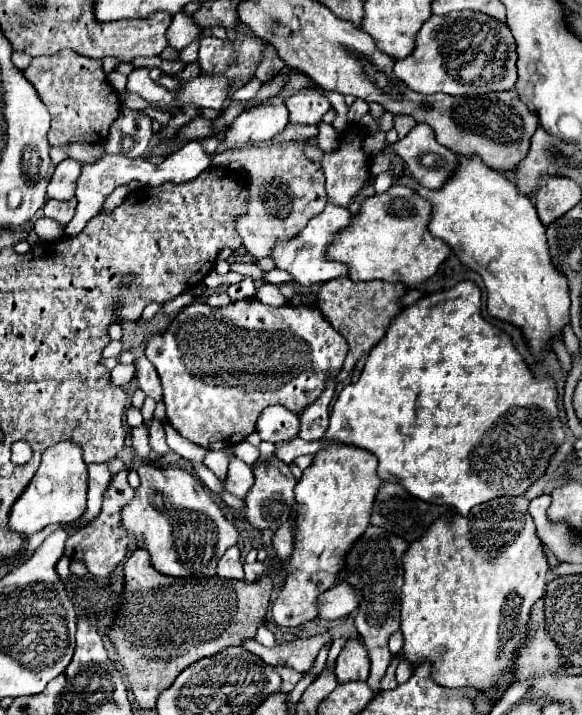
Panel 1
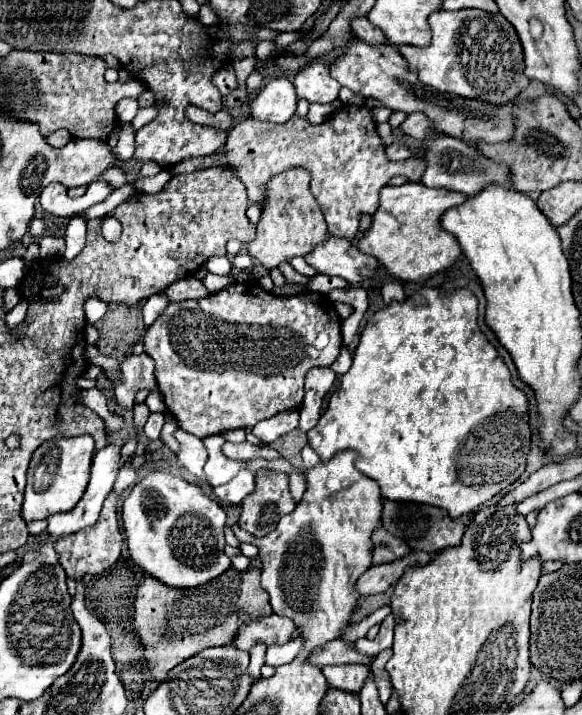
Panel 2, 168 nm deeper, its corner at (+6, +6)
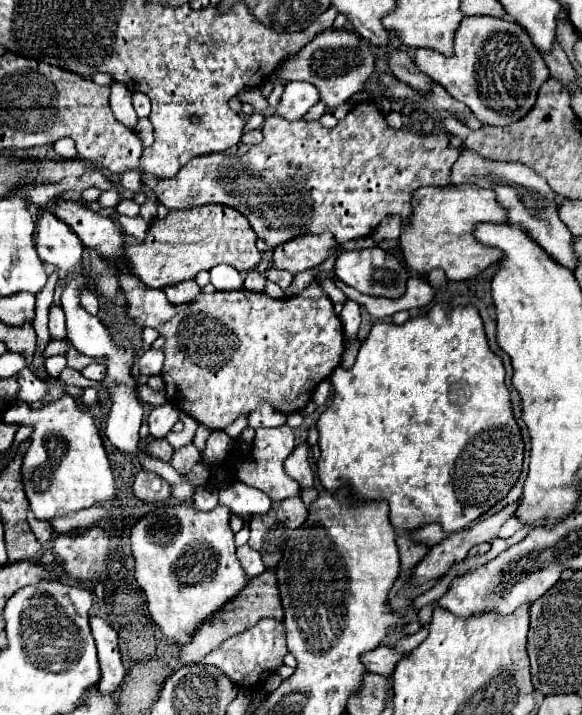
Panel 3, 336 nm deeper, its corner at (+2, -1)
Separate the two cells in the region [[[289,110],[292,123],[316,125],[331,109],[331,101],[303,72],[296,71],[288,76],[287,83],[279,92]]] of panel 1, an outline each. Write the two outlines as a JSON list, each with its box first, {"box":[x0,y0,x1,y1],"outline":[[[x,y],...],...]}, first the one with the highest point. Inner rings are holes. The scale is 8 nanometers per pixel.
[{"box":[279,71,315,101],"outline":[[[296,71],[288,76],[287,83],[285,83],[285,87],[279,92],[279,95],[281,99],[287,101],[290,95],[295,94],[298,90],[307,88],[315,88],[314,83],[303,72]]]},{"box":[285,88,331,125],"outline":[[[319,88],[298,90],[285,101],[292,123],[316,125],[324,114],[331,109],[331,101]]]}]

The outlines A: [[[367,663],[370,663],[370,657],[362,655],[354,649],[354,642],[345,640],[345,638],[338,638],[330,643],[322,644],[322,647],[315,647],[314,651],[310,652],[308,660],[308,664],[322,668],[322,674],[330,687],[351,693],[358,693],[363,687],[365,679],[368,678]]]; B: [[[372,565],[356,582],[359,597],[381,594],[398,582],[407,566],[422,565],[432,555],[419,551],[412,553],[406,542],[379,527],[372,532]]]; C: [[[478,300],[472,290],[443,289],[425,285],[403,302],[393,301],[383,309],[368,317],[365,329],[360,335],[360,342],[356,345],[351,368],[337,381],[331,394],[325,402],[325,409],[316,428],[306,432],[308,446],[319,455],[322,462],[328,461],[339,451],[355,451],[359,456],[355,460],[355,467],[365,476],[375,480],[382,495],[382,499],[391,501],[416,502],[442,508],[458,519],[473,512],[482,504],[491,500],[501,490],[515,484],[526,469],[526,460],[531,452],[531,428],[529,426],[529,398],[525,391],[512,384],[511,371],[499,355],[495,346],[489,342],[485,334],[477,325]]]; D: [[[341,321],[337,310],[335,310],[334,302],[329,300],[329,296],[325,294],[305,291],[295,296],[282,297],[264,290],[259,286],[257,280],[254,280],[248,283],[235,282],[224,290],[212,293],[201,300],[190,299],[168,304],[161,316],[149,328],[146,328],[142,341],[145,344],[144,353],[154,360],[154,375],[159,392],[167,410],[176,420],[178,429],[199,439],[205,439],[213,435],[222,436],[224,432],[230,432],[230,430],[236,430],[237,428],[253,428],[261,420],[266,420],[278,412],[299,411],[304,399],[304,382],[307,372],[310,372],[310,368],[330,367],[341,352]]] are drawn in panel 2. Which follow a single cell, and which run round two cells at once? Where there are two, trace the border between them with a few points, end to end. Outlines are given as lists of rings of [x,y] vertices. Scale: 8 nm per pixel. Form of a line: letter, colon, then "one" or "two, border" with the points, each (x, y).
A: two, border (365, 665), (363, 663), (350, 662), (326, 664), (321, 667)
B: two, border (411, 553), (409, 552), (391, 563), (371, 565)
C: one
D: one

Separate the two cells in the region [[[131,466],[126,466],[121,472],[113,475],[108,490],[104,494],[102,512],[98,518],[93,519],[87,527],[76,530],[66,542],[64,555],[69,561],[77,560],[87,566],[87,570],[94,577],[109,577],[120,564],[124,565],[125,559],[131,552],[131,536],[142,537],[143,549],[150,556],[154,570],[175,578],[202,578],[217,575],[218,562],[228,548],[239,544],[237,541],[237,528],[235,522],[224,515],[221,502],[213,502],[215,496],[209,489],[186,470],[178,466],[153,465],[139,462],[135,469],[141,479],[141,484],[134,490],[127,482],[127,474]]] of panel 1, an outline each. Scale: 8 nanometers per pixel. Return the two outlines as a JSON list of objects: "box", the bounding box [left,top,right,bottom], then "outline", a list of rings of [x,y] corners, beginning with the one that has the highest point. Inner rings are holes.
[{"box":[121,462,240,578],"outline":[[[139,462],[135,469],[141,484],[136,488],[133,501],[122,510],[121,523],[131,536],[142,537],[145,540],[143,549],[149,554],[154,570],[175,578],[216,576],[218,562],[223,554],[228,548],[240,542],[237,541],[239,532],[233,526],[235,522],[224,515],[221,502],[217,501],[218,504],[215,504],[213,502],[213,499],[216,500],[215,496],[206,489],[200,479],[178,466],[158,466]]]},{"box":[64,466,136,577],"outline":[[[126,466],[121,472],[113,475],[108,490],[104,494],[102,512],[98,518],[93,519],[87,527],[76,530],[66,542],[64,555],[69,561],[77,560],[87,566],[87,570],[94,577],[109,577],[120,564],[124,565],[125,559],[131,552],[131,535],[122,527],[121,513],[133,501],[136,490],[129,486],[127,474],[131,466]]]}]

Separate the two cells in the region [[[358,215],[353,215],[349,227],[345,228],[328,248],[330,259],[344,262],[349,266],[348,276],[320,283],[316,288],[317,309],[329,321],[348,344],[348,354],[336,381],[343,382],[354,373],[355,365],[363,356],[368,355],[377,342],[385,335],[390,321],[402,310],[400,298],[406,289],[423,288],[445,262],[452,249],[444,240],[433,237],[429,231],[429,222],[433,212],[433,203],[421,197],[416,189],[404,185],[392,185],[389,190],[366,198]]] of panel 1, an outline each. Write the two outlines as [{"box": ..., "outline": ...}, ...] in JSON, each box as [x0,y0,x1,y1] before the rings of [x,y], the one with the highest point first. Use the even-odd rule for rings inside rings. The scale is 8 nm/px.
[{"box":[328,185,452,289],"outline":[[[392,185],[389,190],[366,198],[358,215],[353,215],[349,227],[345,228],[328,248],[330,259],[344,262],[349,266],[348,278],[353,282],[384,281],[401,283],[406,289],[423,288],[445,262],[452,249],[444,240],[433,237],[429,231],[429,222],[433,212],[433,203],[421,197],[416,189],[404,185]]]},{"box":[316,276,406,382],"outline":[[[348,276],[320,283],[316,288],[317,309],[329,321],[348,344],[348,354],[336,381],[343,382],[354,373],[355,365],[363,356],[368,355],[377,342],[385,335],[390,321],[402,310],[400,298],[404,296],[406,286],[401,283],[384,281],[353,282]]]}]

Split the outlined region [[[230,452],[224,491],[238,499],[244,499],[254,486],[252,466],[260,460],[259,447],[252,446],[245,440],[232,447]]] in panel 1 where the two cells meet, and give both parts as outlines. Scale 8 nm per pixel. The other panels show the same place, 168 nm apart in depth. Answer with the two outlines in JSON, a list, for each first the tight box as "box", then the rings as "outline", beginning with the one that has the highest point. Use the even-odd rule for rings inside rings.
[{"box":[230,440,260,467],"outline":[[[247,440],[239,442],[239,444],[232,447],[230,452],[235,457],[243,460],[249,467],[252,467],[260,460],[259,447],[252,446]]]},{"box":[224,454,254,499],"outline":[[[230,454],[230,463],[226,474],[224,491],[231,493],[238,499],[244,499],[254,486],[254,475],[252,467],[245,464],[243,460]]]}]

